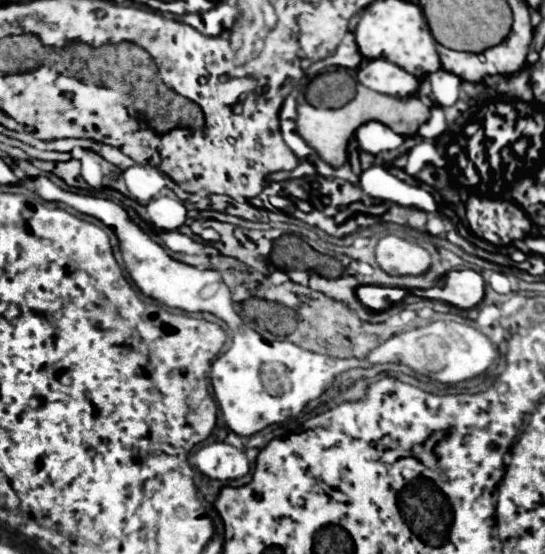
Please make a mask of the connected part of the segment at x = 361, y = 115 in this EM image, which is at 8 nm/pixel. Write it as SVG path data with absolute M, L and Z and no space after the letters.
M357 84L357 96L339 110L329 108L313 108L311 104L299 104L297 106L297 134L333 168L339 168L347 160L347 142L355 134L355 130L361 124L367 124L371 120L377 120L385 126L389 126L399 136L415 136L419 126L429 120L429 106L421 102L417 96L411 98L391 98L387 94L379 94L373 90L367 90L363 84Z

